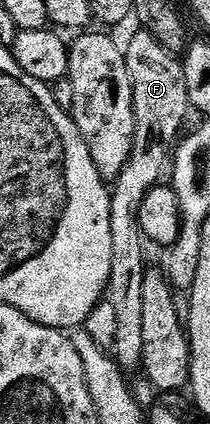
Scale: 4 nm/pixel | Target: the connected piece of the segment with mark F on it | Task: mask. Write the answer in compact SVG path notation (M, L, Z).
M142 29L136 32L136 35L125 43L129 81L133 85L135 132L129 157L110 188L109 233L112 234L112 264L109 268L109 281L105 292L105 302L113 305L117 316L117 337L113 358L124 373L138 372L143 362L141 357L142 285L145 285L145 273L149 260L143 256L145 240L142 231L139 230L139 206L147 193L162 180L159 178L162 175L164 178L165 168L184 130L183 122L186 121L187 111L189 112L191 107L182 62L172 52L164 49L161 41L157 41L157 37Z

